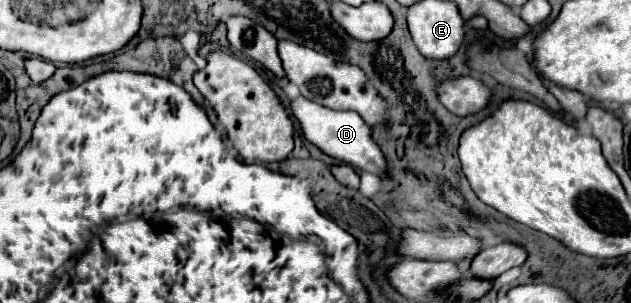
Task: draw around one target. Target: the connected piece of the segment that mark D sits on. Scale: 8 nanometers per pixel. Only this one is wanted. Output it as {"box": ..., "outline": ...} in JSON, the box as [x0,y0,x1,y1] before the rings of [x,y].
{"box":[290,96,386,176],"outline":[[[298,96],[290,102],[290,112],[298,120],[304,138],[308,142],[312,142],[314,146],[318,146],[324,154],[328,154],[340,162],[352,164],[358,170],[372,172],[376,176],[384,176],[386,160],[384,160],[380,148],[370,138],[370,126],[358,116],[358,112],[332,110],[332,108],[326,108],[322,104],[312,102],[312,100],[306,100],[304,96]]]}

